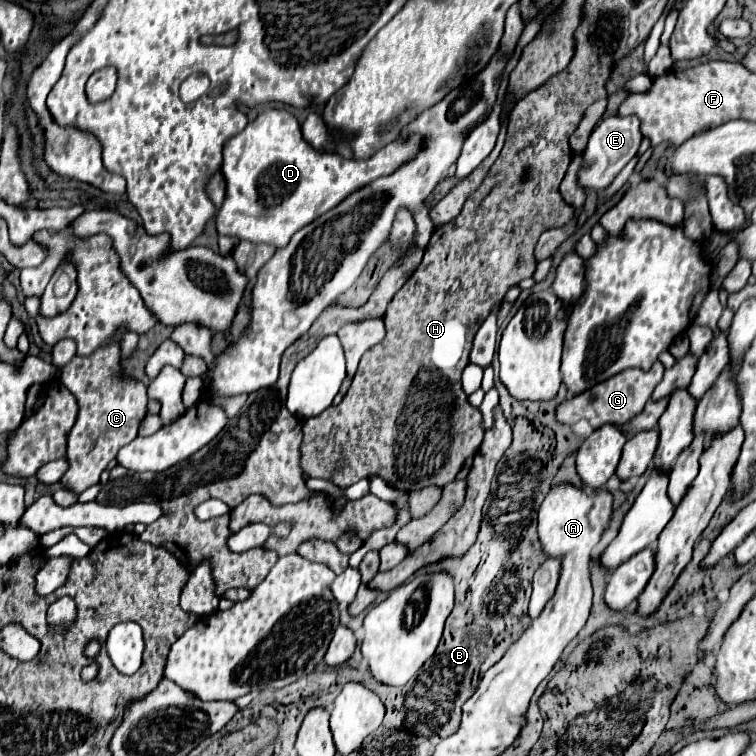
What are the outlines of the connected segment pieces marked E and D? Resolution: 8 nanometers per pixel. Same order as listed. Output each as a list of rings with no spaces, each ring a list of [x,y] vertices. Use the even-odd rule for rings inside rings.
[[[621,116],[603,118],[599,126],[593,130],[589,144],[583,152],[583,164],[577,172],[577,184],[583,190],[589,190],[589,188],[595,192],[605,190],[613,182],[613,178],[625,168],[625,164],[637,154],[641,140],[643,136],[639,132],[637,118],[621,118]]]
[[[271,108],[261,112],[253,122],[247,124],[247,128],[229,138],[223,146],[223,166],[221,172],[227,180],[227,198],[217,214],[217,232],[219,236],[237,236],[241,240],[251,242],[265,242],[277,248],[287,246],[291,236],[301,230],[303,226],[311,224],[321,214],[329,212],[331,208],[349,194],[349,190],[357,190],[357,186],[367,186],[379,176],[393,174],[401,164],[411,162],[425,146],[425,140],[419,136],[409,136],[407,140],[395,140],[381,148],[375,156],[367,160],[347,160],[339,154],[321,154],[315,152],[301,136],[301,128],[297,118],[289,110]]]

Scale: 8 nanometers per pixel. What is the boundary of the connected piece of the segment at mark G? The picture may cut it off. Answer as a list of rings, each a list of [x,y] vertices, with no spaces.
[[[657,360],[653,364],[653,368],[649,372],[643,370],[623,370],[621,374],[615,376],[585,390],[585,394],[579,394],[577,398],[569,398],[565,400],[559,408],[557,408],[557,418],[561,418],[561,422],[565,424],[575,424],[579,420],[589,420],[589,424],[597,430],[605,424],[613,424],[613,426],[621,426],[625,422],[629,422],[631,418],[635,418],[647,404],[647,400],[651,398],[655,386],[661,382],[663,378],[663,364]]]

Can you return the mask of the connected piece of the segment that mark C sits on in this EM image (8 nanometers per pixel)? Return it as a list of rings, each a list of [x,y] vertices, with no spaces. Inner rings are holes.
[[[123,330],[113,334],[113,342],[97,349],[89,356],[75,356],[61,368],[57,378],[77,398],[79,416],[69,432],[67,460],[69,470],[61,478],[67,490],[81,494],[85,488],[99,482],[101,472],[117,456],[117,452],[135,440],[141,420],[147,414],[147,388],[137,380],[119,378],[119,340]]]

